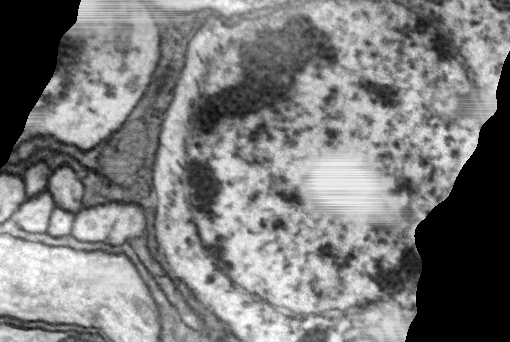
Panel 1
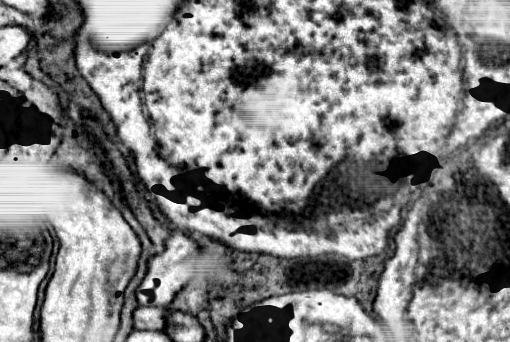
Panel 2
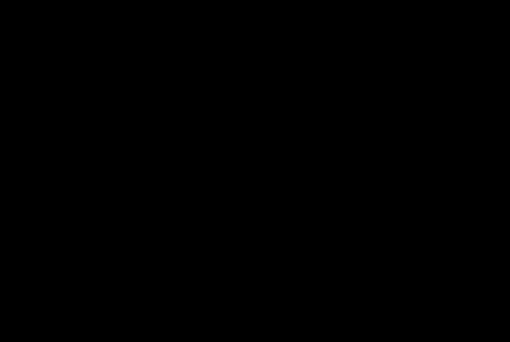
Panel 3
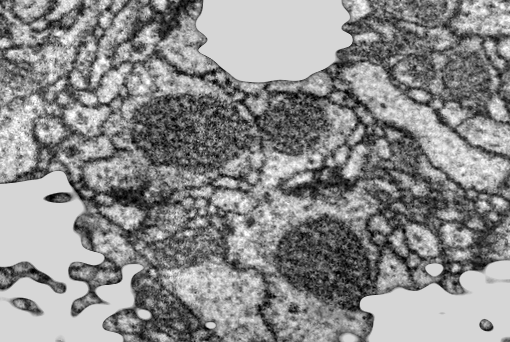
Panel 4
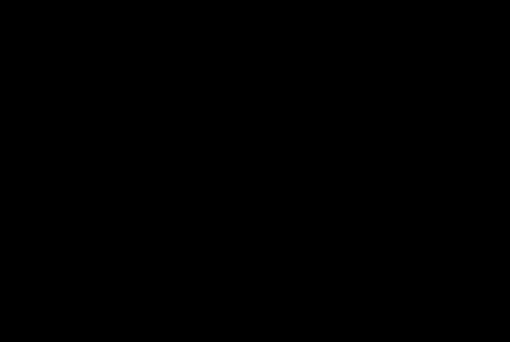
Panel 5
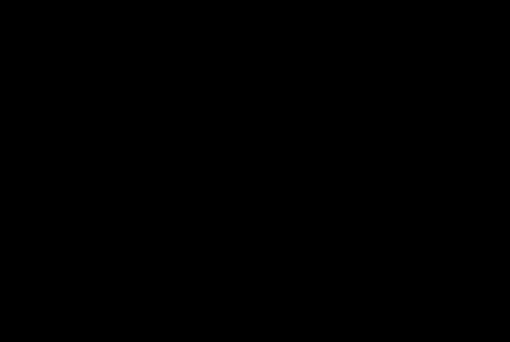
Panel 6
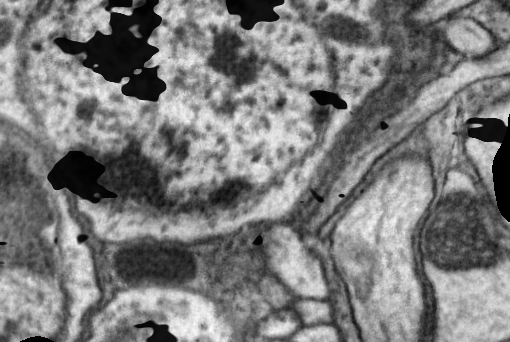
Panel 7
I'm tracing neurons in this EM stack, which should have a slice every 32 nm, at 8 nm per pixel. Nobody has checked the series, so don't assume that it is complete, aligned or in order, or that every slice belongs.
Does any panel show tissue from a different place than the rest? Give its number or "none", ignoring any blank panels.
4

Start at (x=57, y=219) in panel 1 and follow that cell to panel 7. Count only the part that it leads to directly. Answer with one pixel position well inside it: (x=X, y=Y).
(x=309, y=313)

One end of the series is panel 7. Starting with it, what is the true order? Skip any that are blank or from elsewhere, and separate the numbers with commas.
7, 2, 1

